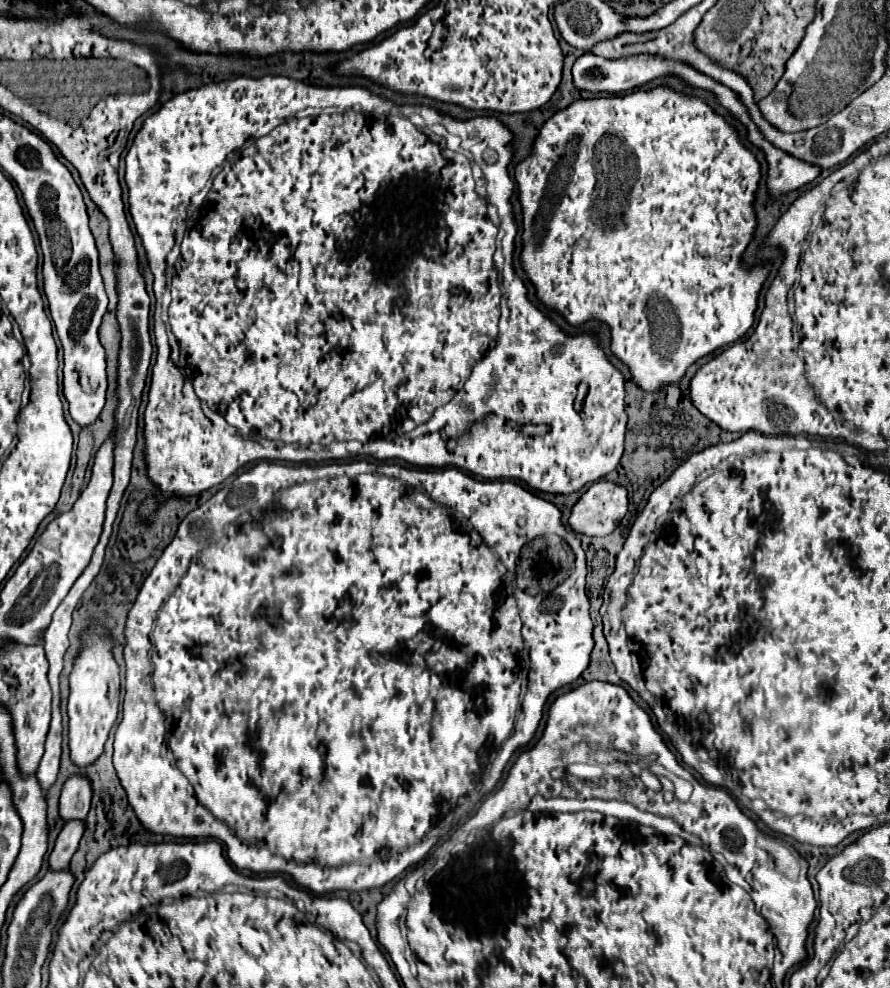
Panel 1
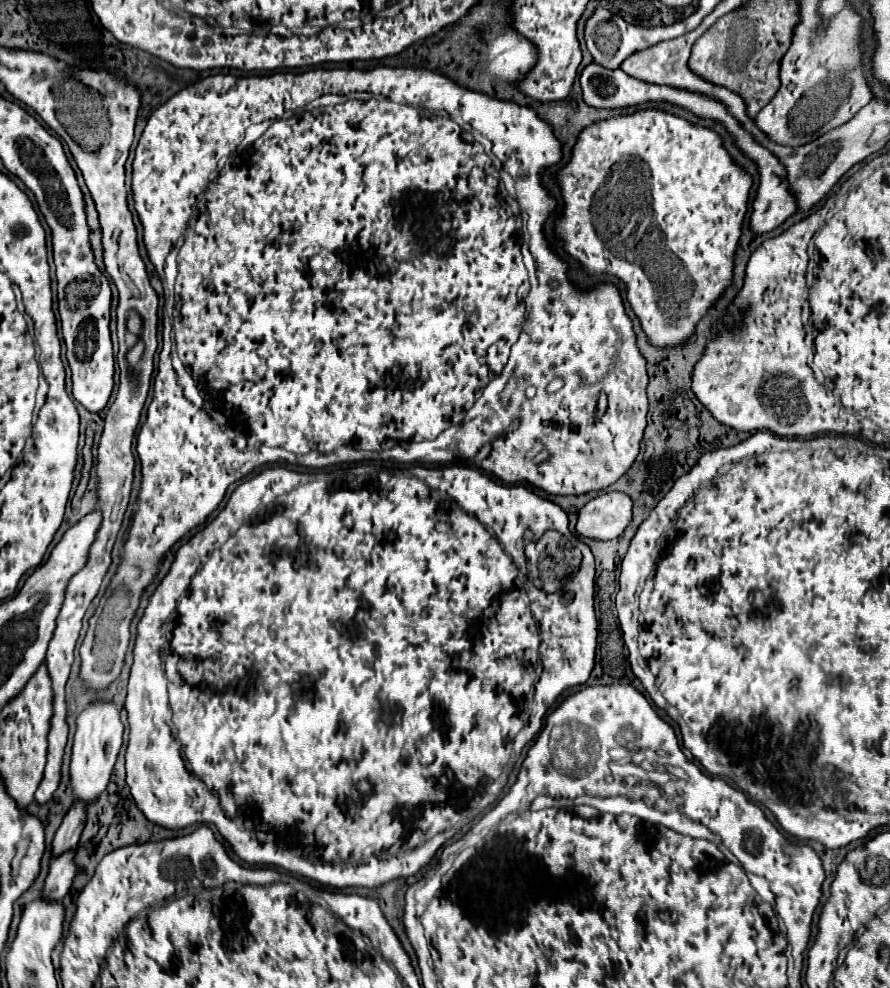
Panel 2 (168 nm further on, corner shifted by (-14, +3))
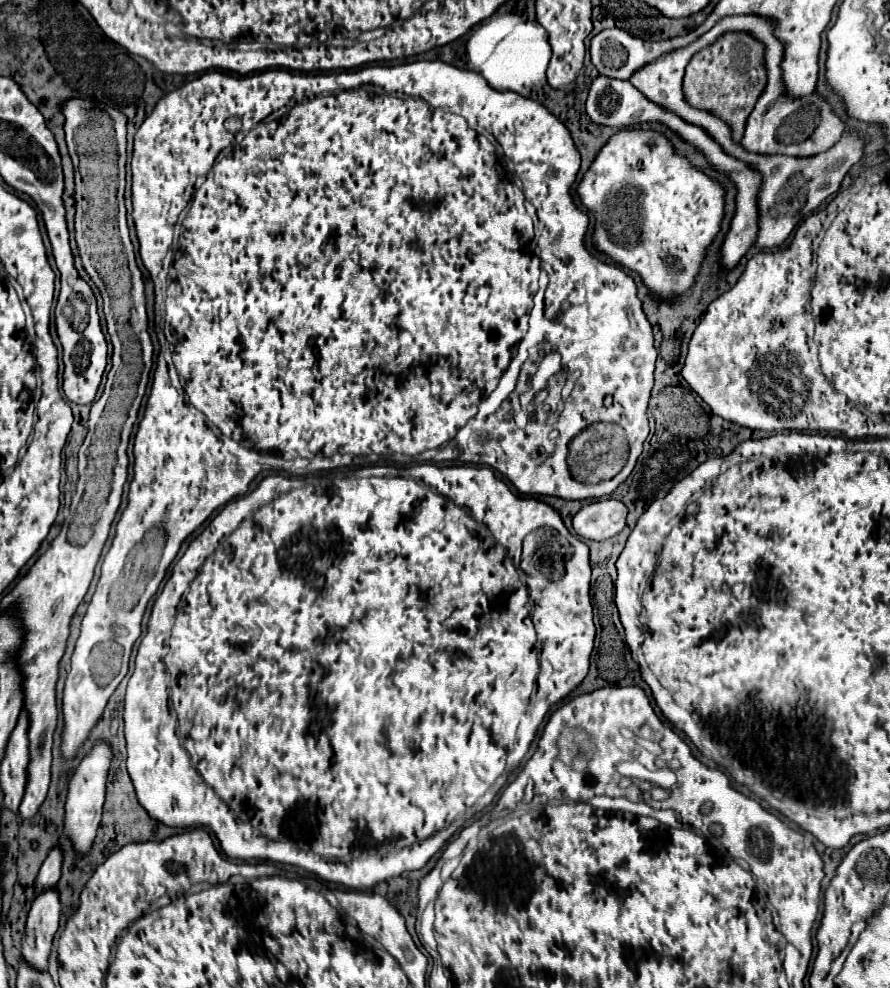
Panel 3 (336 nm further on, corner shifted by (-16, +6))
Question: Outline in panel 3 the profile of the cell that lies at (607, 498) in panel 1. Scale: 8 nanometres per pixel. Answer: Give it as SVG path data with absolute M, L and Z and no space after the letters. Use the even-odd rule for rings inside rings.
M598 499L594 503L584 505L572 519L576 533L582 539L604 541L616 537L626 525L628 509L618 499Z

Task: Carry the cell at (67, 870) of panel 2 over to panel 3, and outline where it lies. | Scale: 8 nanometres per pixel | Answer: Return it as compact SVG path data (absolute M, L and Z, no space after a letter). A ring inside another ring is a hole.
M52 885L40 895L36 895L24 933L22 957L38 969L48 969L48 955L52 947L54 933L58 931L60 921L60 899L58 887Z

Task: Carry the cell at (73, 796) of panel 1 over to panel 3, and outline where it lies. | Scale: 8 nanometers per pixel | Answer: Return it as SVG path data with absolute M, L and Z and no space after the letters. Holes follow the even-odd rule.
M54 845L52 851L48 853L40 873L38 873L38 879L36 879L36 893L48 889L50 885L56 885L56 881L60 879L62 875L62 861L64 861L64 851L60 845Z

